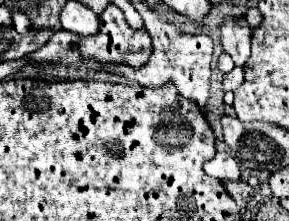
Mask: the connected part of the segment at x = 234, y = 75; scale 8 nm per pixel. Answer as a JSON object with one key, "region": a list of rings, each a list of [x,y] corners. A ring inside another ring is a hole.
{"region":[[[242,68],[230,70],[230,72],[224,76],[224,80],[222,80],[224,90],[232,90],[232,92],[234,92],[242,82],[244,82],[244,70],[242,70]]]}

